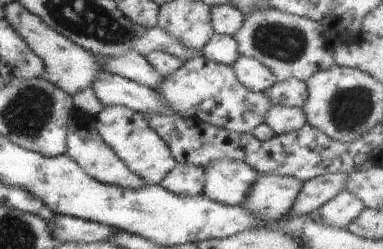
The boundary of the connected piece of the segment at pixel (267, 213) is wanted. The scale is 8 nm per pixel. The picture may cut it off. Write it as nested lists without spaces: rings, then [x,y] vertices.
[[[259,174],[240,207],[262,221],[282,218],[298,197],[302,183],[294,177]]]

